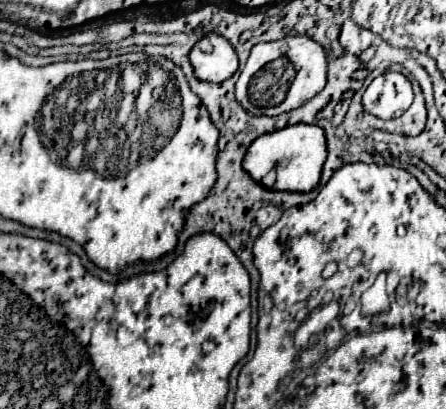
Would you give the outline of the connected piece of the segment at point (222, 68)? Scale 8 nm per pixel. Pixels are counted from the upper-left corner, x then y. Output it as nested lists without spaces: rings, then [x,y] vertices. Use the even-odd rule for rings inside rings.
[[[217,33],[205,35],[205,39],[193,47],[189,59],[197,79],[209,83],[223,83],[239,67],[239,59],[233,45]],[[205,43],[209,43],[209,49],[203,49]]]

